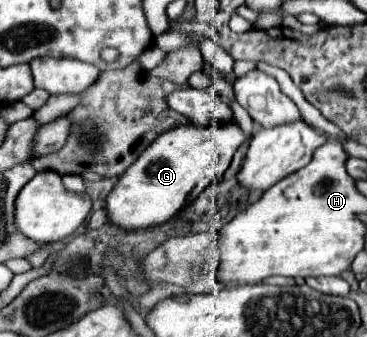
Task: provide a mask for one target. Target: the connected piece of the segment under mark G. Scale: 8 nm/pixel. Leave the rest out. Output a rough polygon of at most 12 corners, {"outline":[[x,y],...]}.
{"outline":[[236,120],[160,134],[108,194],[110,222],[170,220],[248,144]]}

